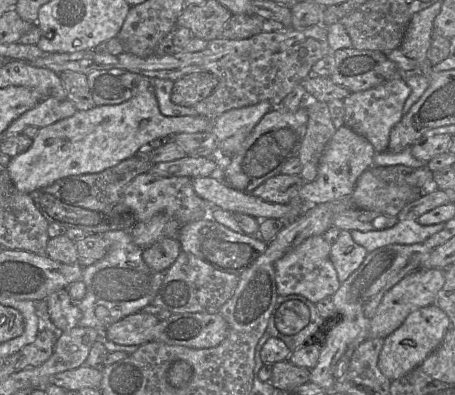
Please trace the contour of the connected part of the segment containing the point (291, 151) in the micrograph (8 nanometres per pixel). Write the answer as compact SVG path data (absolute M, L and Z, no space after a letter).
M304 107L296 111L273 108L253 128L244 140L241 149L241 167L252 179L266 175L266 179L281 173L282 166L293 157L298 157L299 149L306 133L308 113Z

